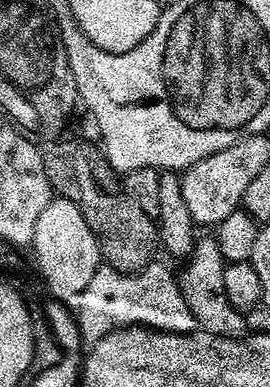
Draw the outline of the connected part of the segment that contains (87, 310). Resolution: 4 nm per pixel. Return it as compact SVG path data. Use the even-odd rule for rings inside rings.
M160 260L150 262L133 274L122 274L104 264L98 266L87 288L77 294L75 305L77 331L85 344L95 343L104 334L123 326L147 326L150 330L172 334L191 334L198 329L195 316L191 316L191 308L187 308L187 300L183 300L177 274L169 271Z

